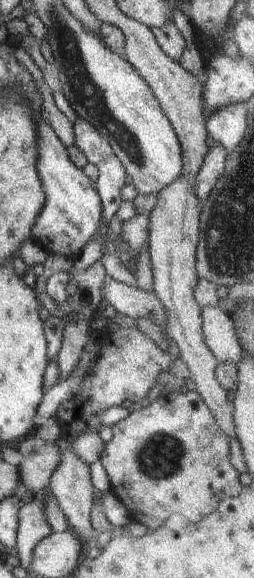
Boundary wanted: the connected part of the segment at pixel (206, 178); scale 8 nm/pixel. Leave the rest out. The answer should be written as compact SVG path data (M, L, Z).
M219 143L214 148L208 148L201 170L196 176L195 192L201 203L205 202L213 188L215 188L217 180L225 172L227 155L228 152Z

